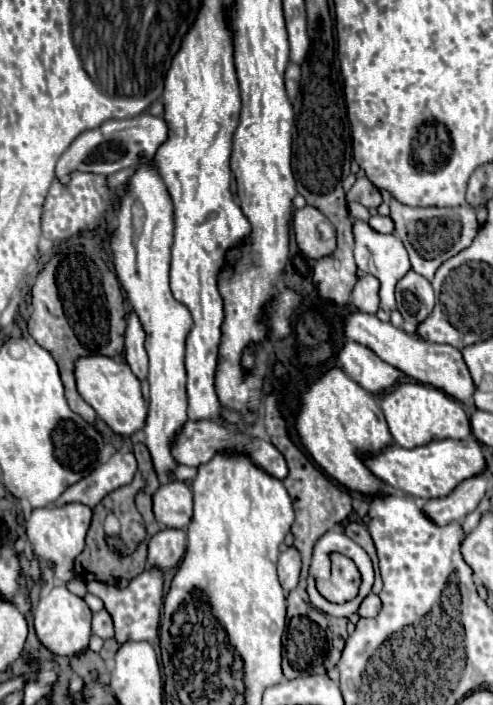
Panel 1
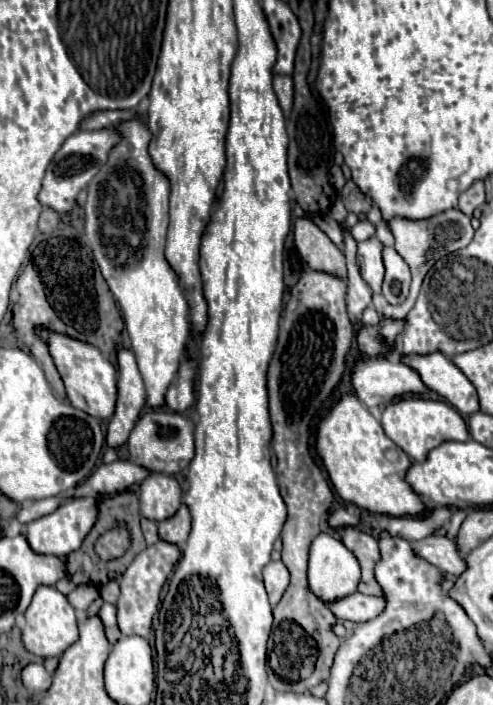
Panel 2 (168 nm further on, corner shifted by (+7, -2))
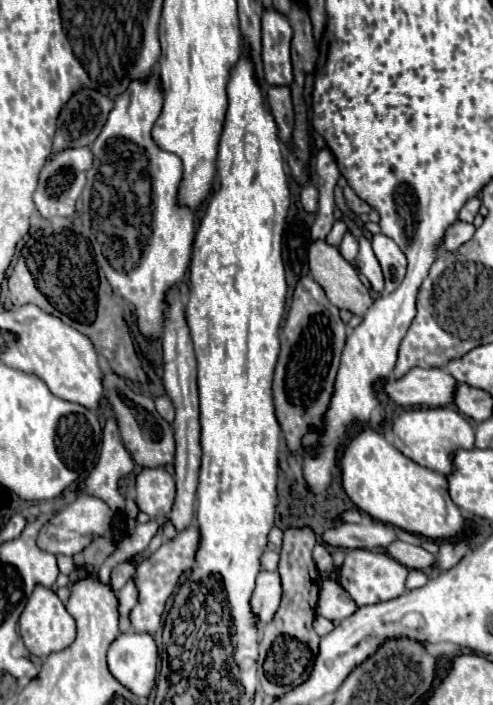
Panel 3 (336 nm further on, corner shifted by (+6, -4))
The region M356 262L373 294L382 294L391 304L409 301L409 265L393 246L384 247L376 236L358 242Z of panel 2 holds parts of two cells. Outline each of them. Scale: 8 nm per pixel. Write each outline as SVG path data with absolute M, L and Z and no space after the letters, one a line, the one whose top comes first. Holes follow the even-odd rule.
M376 236L358 242L356 262L363 280L369 284L373 294L382 294L385 276L383 249L383 243Z
M392 246L384 247L383 262L385 276L382 283L382 295L391 304L402 304L409 301L412 282L409 265Z

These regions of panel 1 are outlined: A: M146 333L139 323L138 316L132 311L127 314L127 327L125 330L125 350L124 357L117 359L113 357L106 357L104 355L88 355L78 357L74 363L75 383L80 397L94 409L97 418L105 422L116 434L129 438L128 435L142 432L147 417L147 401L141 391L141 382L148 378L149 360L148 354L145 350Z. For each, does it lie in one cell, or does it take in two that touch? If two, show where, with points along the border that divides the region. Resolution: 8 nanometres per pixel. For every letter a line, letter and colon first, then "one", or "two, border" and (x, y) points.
A: two, border (123, 357), (133, 375), (140, 382)

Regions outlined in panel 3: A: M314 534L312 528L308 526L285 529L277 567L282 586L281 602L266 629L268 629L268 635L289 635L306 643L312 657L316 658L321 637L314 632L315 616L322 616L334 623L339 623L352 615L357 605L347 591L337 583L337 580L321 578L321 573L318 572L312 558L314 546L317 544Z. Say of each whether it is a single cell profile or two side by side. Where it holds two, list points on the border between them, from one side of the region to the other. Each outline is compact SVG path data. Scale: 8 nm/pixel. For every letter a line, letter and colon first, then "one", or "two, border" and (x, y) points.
A: two, border (322, 579), (319, 584), (317, 603), (314, 607), (315, 615)

